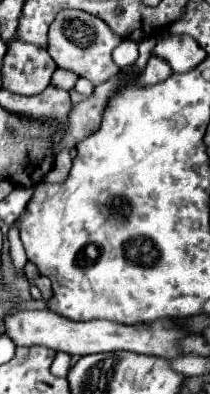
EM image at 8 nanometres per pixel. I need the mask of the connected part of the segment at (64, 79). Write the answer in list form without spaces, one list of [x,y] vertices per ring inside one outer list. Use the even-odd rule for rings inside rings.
[[[56,69],[56,71],[54,71],[54,75],[52,75],[52,85],[56,85],[56,87],[60,87],[60,89],[70,91],[70,89],[74,87],[76,79],[78,79],[78,75],[76,75],[76,73],[66,71],[66,69]]]

